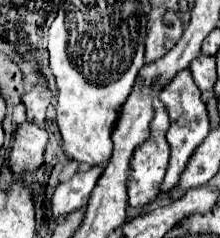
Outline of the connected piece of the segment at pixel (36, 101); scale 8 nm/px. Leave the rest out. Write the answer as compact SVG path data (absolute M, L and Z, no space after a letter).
M35 85L29 93L25 93L23 105L27 107L27 121L35 125L43 125L49 101L51 101L51 91L45 85Z

